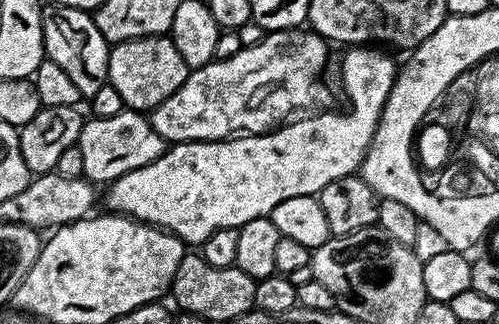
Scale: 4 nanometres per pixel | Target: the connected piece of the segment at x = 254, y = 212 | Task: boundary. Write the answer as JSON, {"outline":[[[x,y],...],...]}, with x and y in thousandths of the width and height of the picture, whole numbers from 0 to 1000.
{"outline":[[[705,145],[691,164],[697,167],[681,188],[681,250],[689,259],[691,281],[697,284],[697,312],[705,321],[705,349],[641,349],[649,343],[633,343],[623,355],[603,358],[609,361],[603,373],[593,373],[595,367],[579,370],[575,380],[547,398],[543,410],[475,417],[445,435],[365,435],[347,444],[343,454],[331,457],[327,478],[317,491],[293,503],[293,515],[277,515],[277,528],[261,528],[232,559],[222,562],[222,568],[214,574],[216,599],[212,599],[210,608],[206,599],[206,630],[210,620],[210,627],[224,642],[218,648],[222,648],[226,660],[265,670],[273,682],[287,682],[293,694],[311,694],[317,707],[335,707],[339,719],[359,731],[371,759],[401,762],[407,759],[413,738],[421,738],[421,725],[429,725],[429,713],[437,713],[439,707],[479,707],[483,694],[501,688],[501,676],[539,667],[545,645],[557,639],[557,627],[565,627],[565,614],[589,614],[597,602],[629,608],[639,602],[645,577],[653,577],[653,565],[669,565],[669,552],[707,543],[707,537],[719,525],[721,506],[729,497],[733,466],[749,429],[749,404],[762,377],[770,321],[794,253],[798,188],[792,188],[792,182],[778,167],[784,160],[772,157],[762,145]]]}

